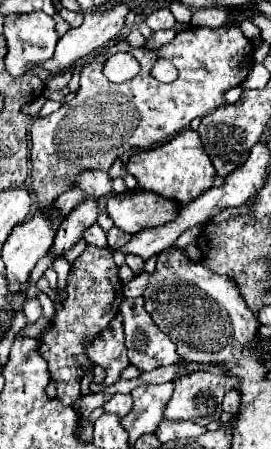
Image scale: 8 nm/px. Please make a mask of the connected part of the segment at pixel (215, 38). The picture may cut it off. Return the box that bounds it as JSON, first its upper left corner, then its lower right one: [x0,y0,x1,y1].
[30,24,254,208]

